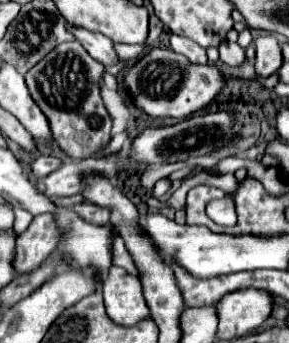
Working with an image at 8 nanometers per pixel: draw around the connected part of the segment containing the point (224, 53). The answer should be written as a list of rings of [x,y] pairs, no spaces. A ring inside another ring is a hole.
[[[223,41],[219,53],[221,53],[221,61],[229,67],[241,67],[245,63],[245,53],[241,53],[241,47],[237,43]]]

